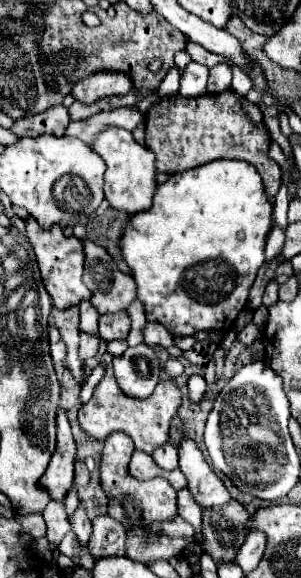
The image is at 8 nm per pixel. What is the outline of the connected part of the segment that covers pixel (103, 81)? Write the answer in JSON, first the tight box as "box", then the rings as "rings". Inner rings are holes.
{"box":[72,71,132,105],"rings":[[[100,71],[96,73],[96,77],[86,77],[84,81],[78,81],[72,89],[72,97],[84,105],[90,105],[104,97],[126,95],[130,89],[132,89],[132,81],[124,73]]]}

